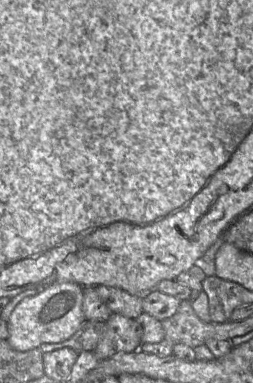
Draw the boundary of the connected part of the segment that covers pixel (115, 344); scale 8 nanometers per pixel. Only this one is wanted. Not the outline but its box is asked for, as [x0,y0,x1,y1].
[93,314,141,361]

